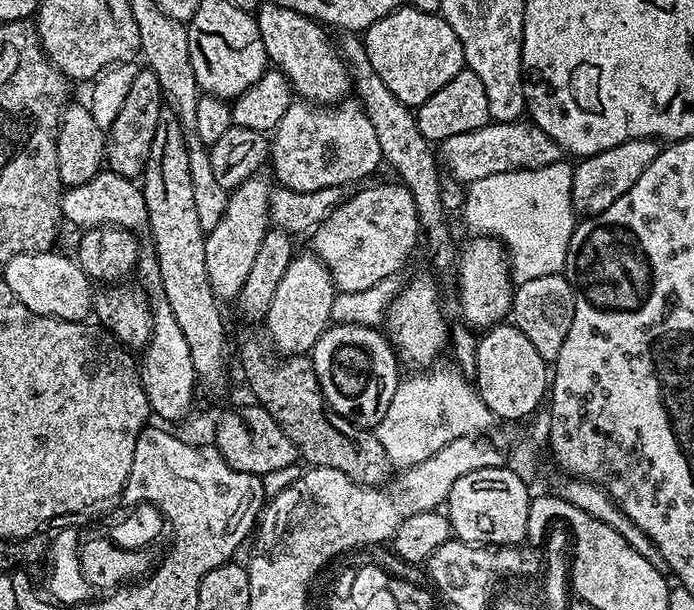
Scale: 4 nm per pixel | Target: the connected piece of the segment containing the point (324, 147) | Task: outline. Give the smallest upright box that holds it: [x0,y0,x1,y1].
[270,102,381,192]

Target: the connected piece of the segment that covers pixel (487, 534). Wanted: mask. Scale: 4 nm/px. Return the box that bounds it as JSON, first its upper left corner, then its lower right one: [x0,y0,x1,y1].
[446,467,533,546]

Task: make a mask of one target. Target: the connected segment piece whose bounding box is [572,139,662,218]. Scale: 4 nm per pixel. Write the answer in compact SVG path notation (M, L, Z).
M657 139L631 140L622 142L622 146L610 146L610 150L583 157L572 170L572 208L584 218L610 210L610 206L614 206L614 202L618 202L618 198L646 174L646 166L658 158L661 147L661 141Z

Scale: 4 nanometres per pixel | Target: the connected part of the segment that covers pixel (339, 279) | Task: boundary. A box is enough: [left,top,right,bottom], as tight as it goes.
[311,182,421,292]

